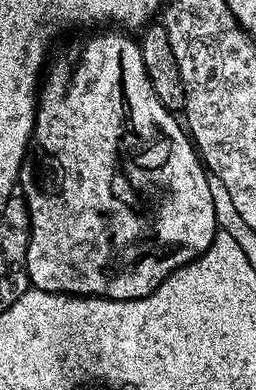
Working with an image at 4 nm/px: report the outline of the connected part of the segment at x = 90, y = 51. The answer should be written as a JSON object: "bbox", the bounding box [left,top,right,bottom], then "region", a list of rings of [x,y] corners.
{"bbox":[18,29,218,299],"region":[[[120,29],[101,31],[104,31],[101,35],[85,41],[84,52],[77,57],[76,63],[58,68],[49,77],[48,84],[46,79],[38,95],[30,162],[21,170],[18,180],[19,190],[24,190],[22,198],[28,207],[27,215],[30,219],[26,269],[29,284],[37,291],[54,291],[57,295],[82,295],[97,299],[141,299],[154,293],[154,289],[158,289],[158,285],[162,285],[162,281],[166,281],[166,277],[170,277],[179,267],[192,263],[202,253],[206,253],[218,228],[213,198],[210,197],[207,185],[208,171],[181,120],[173,112],[167,111],[162,101],[158,101],[154,85],[150,85],[150,77],[146,77],[146,65],[142,65],[139,42]]]}

